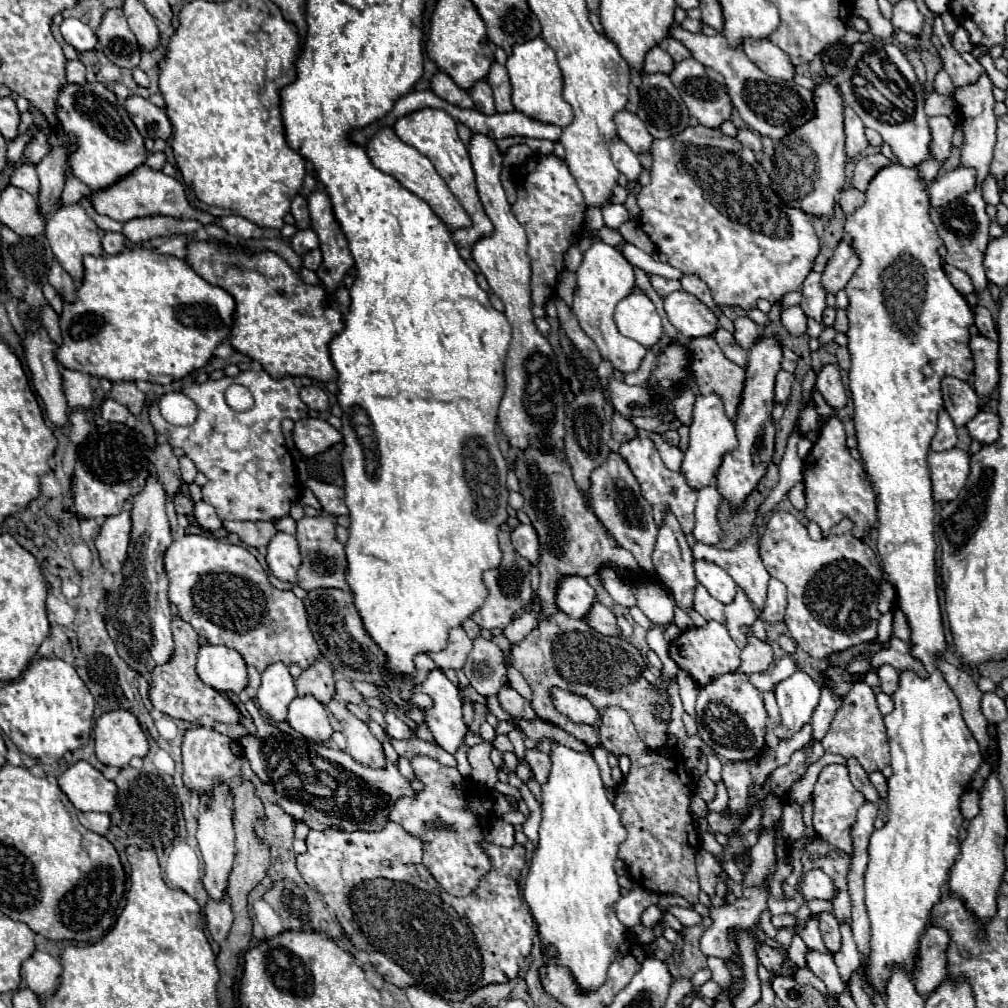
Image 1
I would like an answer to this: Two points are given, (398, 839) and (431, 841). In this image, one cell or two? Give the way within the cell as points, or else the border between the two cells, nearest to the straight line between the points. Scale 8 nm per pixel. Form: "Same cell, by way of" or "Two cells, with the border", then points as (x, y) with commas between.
Two cells, with the border (389, 819), (402, 826), (408, 834), (420, 838), (423, 850), (422, 864), (448, 894), (457, 897), (469, 896), (484, 879)

